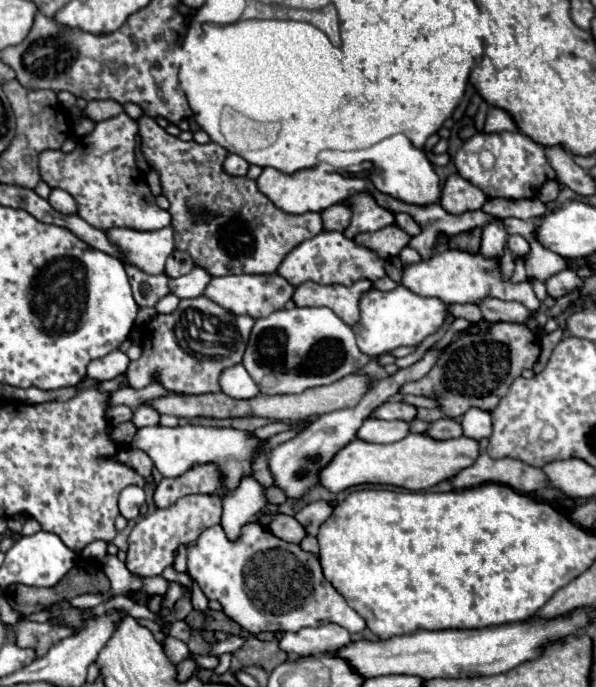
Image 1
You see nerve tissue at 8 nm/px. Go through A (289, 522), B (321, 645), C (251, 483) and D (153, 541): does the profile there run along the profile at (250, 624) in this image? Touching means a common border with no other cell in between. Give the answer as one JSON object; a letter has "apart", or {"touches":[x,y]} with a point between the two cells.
{"A":{"touches":[280,539]},"B":{"touches":[318,625]},"C":{"touches":[240,533]},"D":{"touches":[202,532]}}

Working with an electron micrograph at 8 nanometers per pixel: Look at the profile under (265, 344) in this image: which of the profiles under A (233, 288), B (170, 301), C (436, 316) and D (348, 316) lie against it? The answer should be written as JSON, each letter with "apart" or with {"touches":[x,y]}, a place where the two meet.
{"A":{"touches":[270,314]},"B":"apart","C":{"touches":[358,346]},"D":{"touches":[330,309]}}

